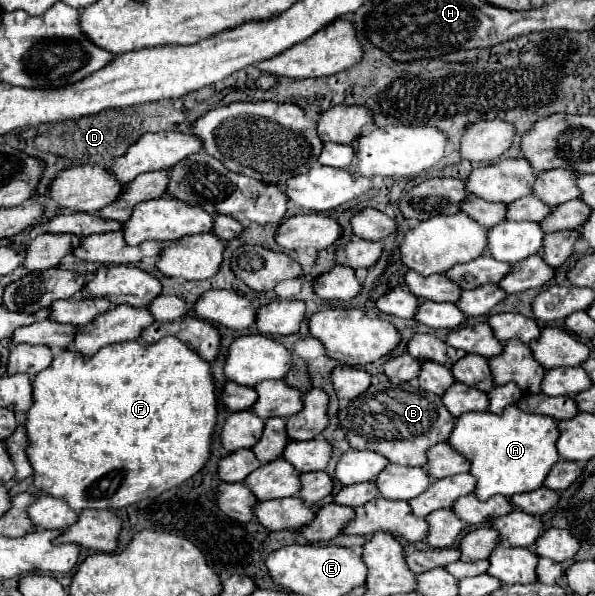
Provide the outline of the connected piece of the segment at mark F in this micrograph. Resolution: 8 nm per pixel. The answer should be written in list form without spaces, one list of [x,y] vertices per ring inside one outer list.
[[[166,336],[154,344],[146,344],[142,340],[110,344],[110,346],[100,348],[92,356],[82,356],[80,352],[64,350],[62,354],[54,358],[54,362],[46,370],[36,374],[32,386],[34,386],[34,406],[26,412],[26,432],[30,438],[28,458],[34,468],[34,486],[44,494],[66,500],[74,510],[84,510],[84,508],[116,510],[116,508],[124,508],[134,502],[140,502],[144,498],[154,498],[162,494],[164,490],[180,486],[182,482],[192,478],[196,472],[204,468],[206,460],[210,458],[216,420],[218,420],[218,398],[216,398],[216,386],[212,380],[210,364],[174,336]]]

